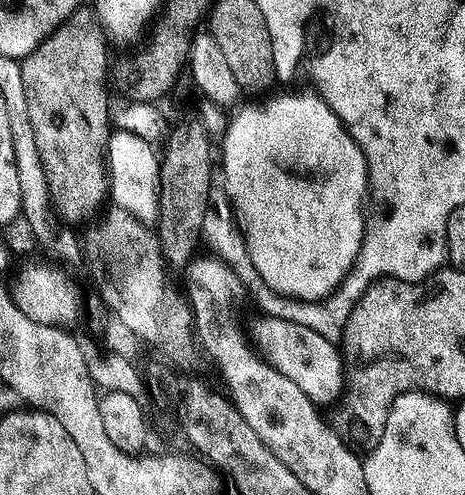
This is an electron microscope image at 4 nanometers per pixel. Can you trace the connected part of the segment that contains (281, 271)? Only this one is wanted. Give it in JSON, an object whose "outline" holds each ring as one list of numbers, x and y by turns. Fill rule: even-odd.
{"outline":[[309,95,278,96,275,100,268,101,267,104,258,104,246,108,239,107,229,117,226,134,220,142,222,145,222,181,220,184,229,197,237,226,242,232,243,240,247,246,247,254,250,257,250,264,257,279,273,291,286,297,295,298,297,301,322,301,342,283,342,279,350,272,350,268,360,254,362,236,366,233,367,213,362,212,362,203,367,203,368,200,368,181,366,178,366,159,358,143,348,134,345,124,340,122,340,118,336,118,334,111,323,102,321,96]]}

